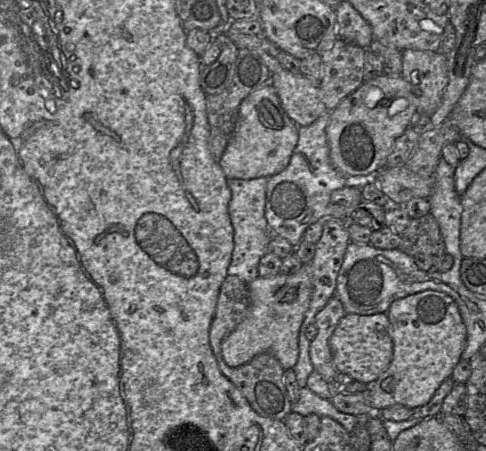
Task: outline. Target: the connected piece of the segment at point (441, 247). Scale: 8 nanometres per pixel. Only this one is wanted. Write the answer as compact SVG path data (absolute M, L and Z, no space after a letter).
M431 213L410 220L408 227L401 234L398 249L412 257L426 256L436 270L447 254L439 225Z

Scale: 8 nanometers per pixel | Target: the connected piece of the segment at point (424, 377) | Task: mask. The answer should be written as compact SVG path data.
M425 290L395 300L386 314L390 324L393 354L390 364L377 380L364 383L368 386L372 410L381 411L393 405L402 405L410 409L420 408L432 399L442 382L451 377L453 369L462 359L466 346L467 328L455 300L448 294L435 290Z

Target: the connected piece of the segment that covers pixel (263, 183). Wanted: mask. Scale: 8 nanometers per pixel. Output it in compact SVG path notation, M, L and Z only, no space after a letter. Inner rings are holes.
M266 177L254 179L227 178L227 184L231 191L228 213L234 231L234 247L227 271L228 275L238 276L245 283L250 283L259 276L260 259L269 252L272 232L265 218L267 181L268 178Z

